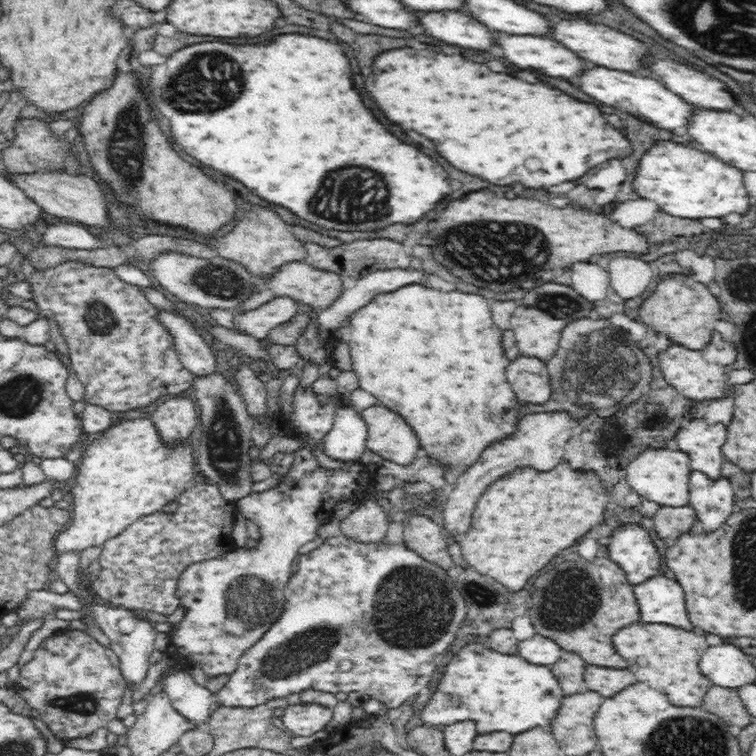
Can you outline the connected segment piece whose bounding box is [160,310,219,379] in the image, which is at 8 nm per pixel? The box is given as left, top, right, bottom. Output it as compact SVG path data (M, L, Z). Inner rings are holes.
M161 310L160 317L172 329L180 360L192 375L196 379L215 376L219 371L216 366L216 357L212 352L213 347L209 346L209 342L202 336L198 336L181 318L161 312Z

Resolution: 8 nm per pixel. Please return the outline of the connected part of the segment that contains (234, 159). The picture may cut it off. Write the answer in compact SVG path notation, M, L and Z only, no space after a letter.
M284 34L284 36L272 36L270 42L262 44L262 46L234 46L234 44L222 44L222 42L192 44L192 46L172 52L170 56L166 56L166 60L162 64L152 66L148 70L148 80L144 80L144 96L148 96L150 106L156 108L162 118L168 120L172 140L178 148L182 148L182 152L186 156L196 160L200 166L206 166L222 176L228 176L228 178L244 184L254 196L270 202L270 204L282 206L288 212L294 212L300 220L322 226L326 230L366 232L366 230L384 228L384 226L390 226L396 222L410 224L410 222L416 222L426 210L432 210L434 202L442 200L444 194L450 194L448 176L442 168L438 168L436 162L432 162L428 156L424 156L416 148L406 146L400 140L396 140L394 136L390 136L384 130L384 126L372 118L372 114L364 108L364 104L360 102L360 96L352 88L350 68L348 68L348 60L344 58L342 48L328 44L320 38L312 38L312 36L304 36L304 34Z

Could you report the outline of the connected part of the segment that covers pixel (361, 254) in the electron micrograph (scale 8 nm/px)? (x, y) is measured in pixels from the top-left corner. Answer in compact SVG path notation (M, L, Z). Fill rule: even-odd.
M354 240L354 242L344 242L336 247L323 247L317 243L305 243L308 251L308 263L318 269L336 271L342 276L360 280L366 274L372 272L384 272L384 270L407 270L410 266L410 256L399 242L382 240Z

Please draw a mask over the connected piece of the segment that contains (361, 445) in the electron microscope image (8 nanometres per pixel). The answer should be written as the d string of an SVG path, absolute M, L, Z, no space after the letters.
M339 405L330 432L320 438L321 450L332 462L354 463L364 455L366 436L367 431L360 414L352 408Z

